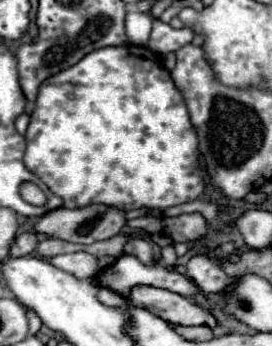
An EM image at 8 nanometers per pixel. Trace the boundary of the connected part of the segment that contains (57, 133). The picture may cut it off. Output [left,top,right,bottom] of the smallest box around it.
[25,46,205,210]

